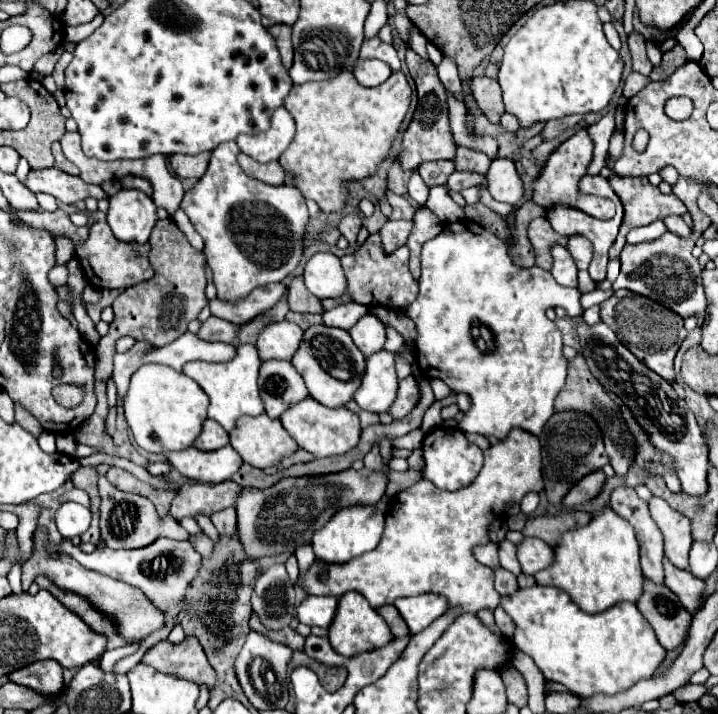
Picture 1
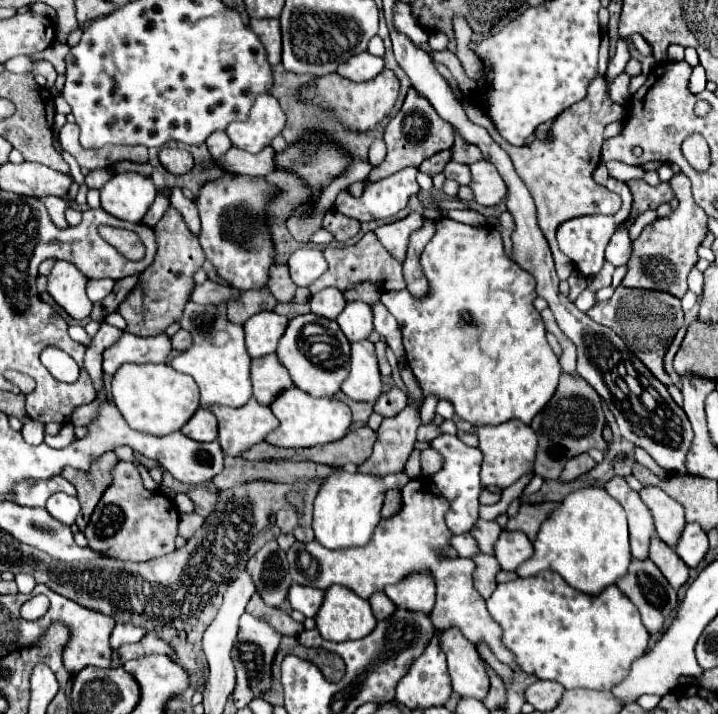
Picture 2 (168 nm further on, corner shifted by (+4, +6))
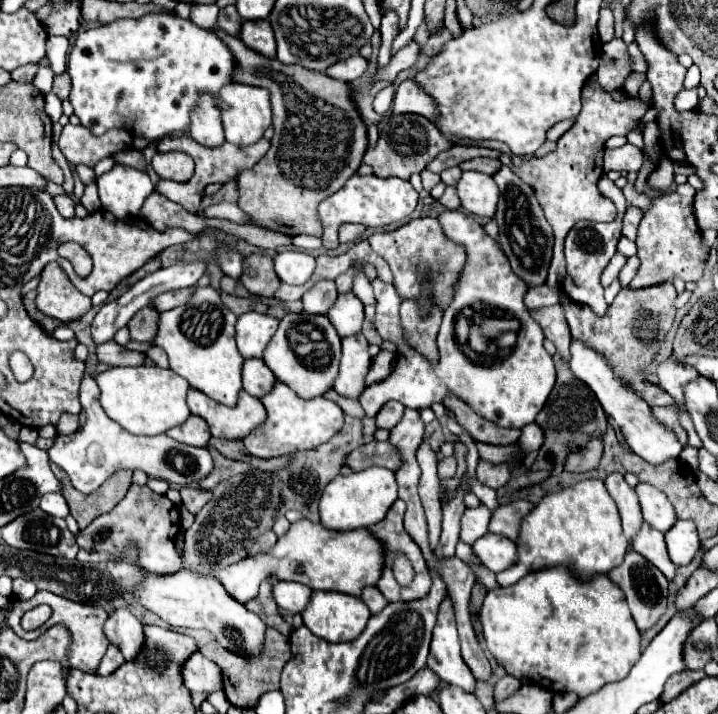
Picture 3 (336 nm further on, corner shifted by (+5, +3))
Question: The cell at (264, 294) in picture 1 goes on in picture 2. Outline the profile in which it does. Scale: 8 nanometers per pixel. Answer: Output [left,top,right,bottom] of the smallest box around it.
[189,280,239,304]

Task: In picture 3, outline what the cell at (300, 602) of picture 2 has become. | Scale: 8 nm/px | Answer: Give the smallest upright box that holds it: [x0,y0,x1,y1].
[272,583,312,613]

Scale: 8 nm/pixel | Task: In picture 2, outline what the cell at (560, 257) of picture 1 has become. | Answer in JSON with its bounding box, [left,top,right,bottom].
[489,74,623,280]

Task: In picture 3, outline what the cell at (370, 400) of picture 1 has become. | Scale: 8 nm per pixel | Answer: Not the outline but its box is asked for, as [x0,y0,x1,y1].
[334,333,372,399]

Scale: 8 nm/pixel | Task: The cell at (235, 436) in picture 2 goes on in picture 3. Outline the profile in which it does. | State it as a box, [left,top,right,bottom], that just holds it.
[188,389,268,439]

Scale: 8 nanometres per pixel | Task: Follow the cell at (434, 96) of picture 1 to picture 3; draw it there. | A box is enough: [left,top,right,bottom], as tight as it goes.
[364,115,452,179]

